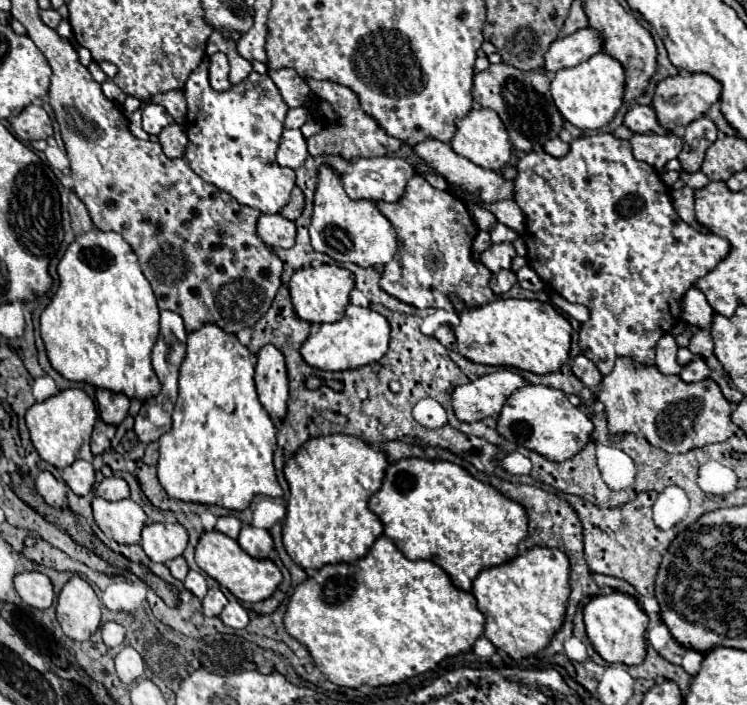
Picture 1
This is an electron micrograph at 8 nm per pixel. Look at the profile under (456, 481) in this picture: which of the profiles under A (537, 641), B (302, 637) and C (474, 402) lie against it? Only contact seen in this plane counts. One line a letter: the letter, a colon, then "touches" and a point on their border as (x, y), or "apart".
A: touches (492, 566)
B: touches (427, 560)
C: apart

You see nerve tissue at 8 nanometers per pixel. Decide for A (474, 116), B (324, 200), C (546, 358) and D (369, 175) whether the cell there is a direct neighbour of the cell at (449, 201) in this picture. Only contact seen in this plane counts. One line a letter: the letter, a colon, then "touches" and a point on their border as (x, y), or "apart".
A: apart
B: touches (395, 230)
C: touches (485, 303)
D: touches (401, 197)

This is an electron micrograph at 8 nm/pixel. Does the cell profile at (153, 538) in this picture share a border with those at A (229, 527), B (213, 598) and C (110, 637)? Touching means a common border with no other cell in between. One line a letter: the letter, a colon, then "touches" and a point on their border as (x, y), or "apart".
A: apart
B: apart
C: apart

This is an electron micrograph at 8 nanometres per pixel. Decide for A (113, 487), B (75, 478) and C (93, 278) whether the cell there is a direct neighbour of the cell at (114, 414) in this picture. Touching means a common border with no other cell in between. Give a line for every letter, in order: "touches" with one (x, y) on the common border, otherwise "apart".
A: apart
B: apart
C: touches (115, 392)

